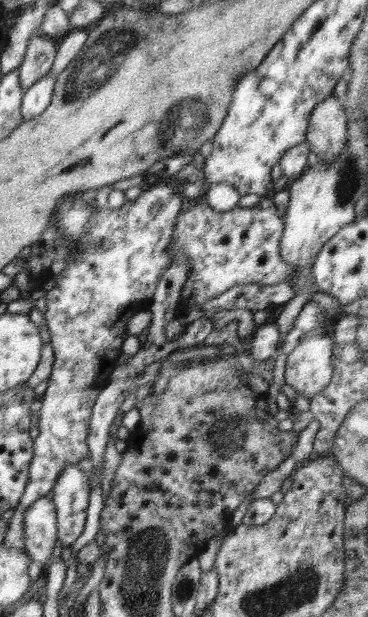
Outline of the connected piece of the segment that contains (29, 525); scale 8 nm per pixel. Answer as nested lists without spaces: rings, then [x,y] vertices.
[[[49,496],[39,498],[23,516],[23,537],[25,537],[25,550],[30,560],[41,562],[44,566],[51,563],[51,554],[57,544],[57,511],[54,501]]]

